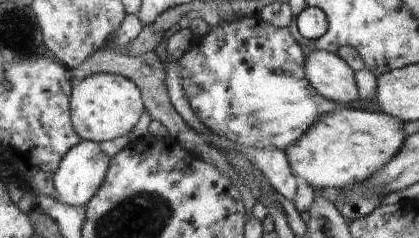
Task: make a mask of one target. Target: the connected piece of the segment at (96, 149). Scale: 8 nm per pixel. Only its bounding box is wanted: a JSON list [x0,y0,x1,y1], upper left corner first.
[53,140,110,206]

